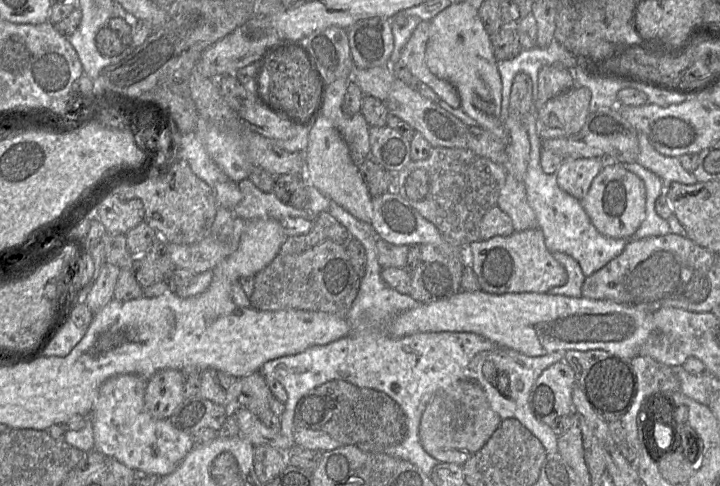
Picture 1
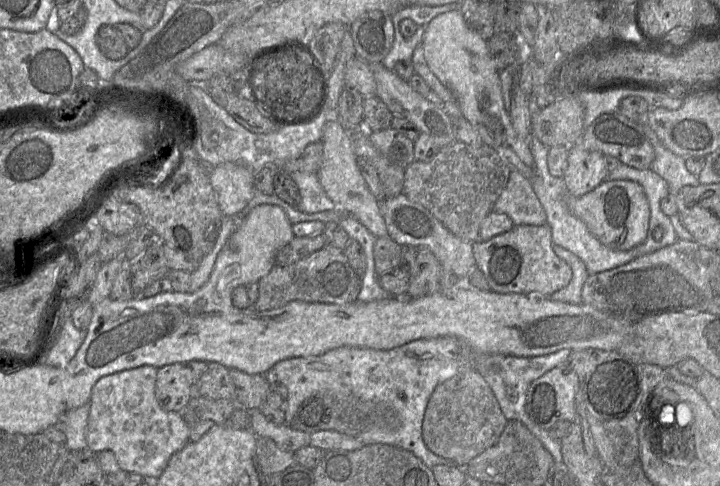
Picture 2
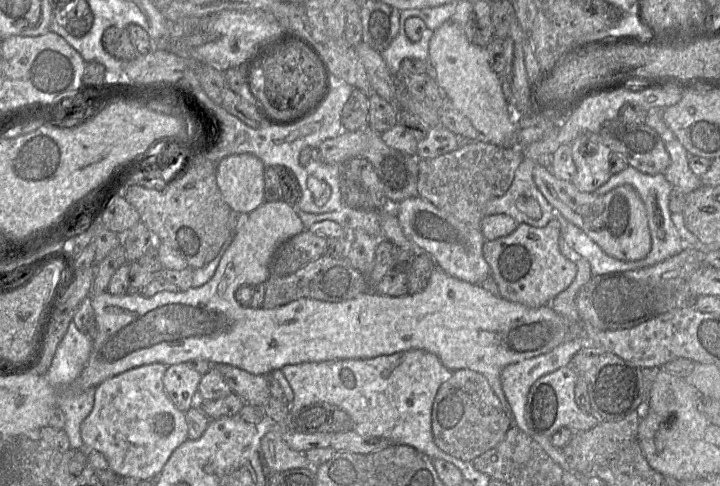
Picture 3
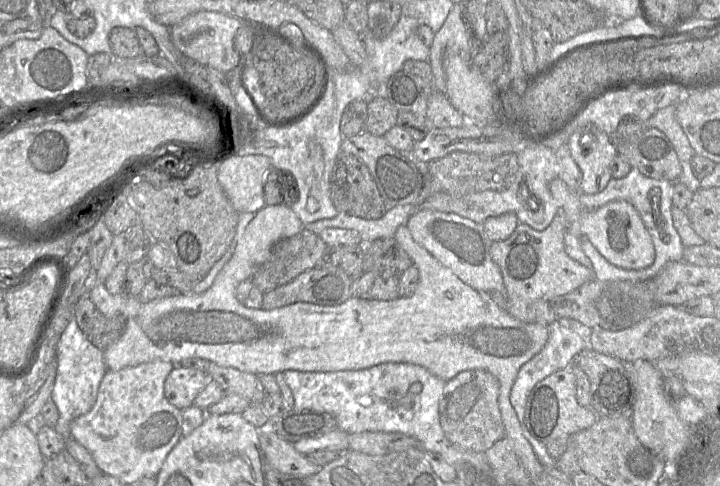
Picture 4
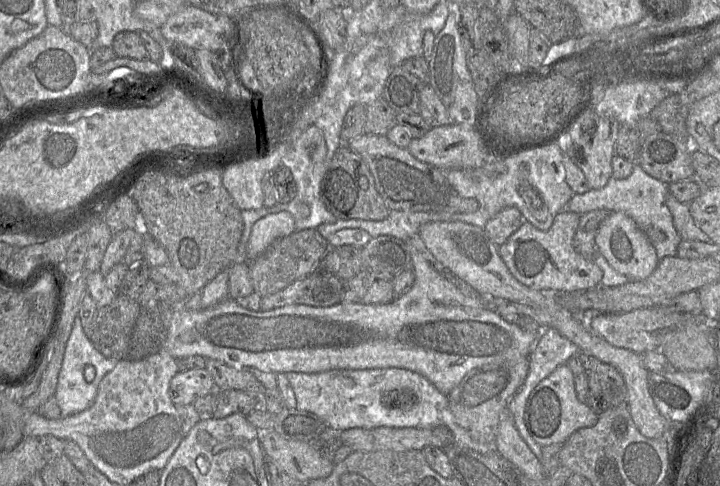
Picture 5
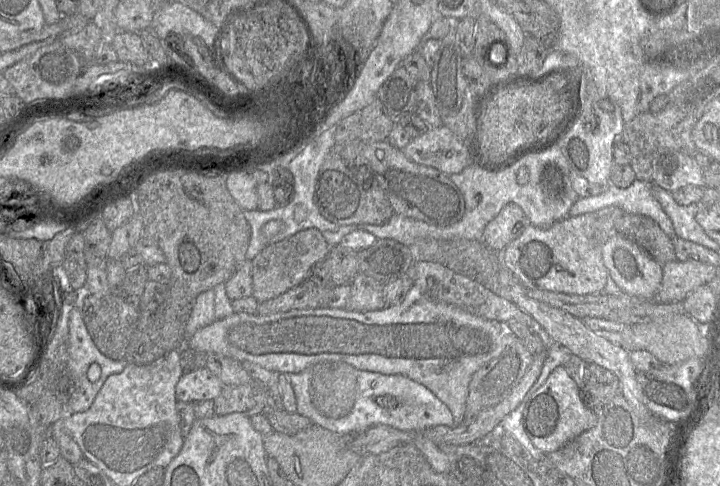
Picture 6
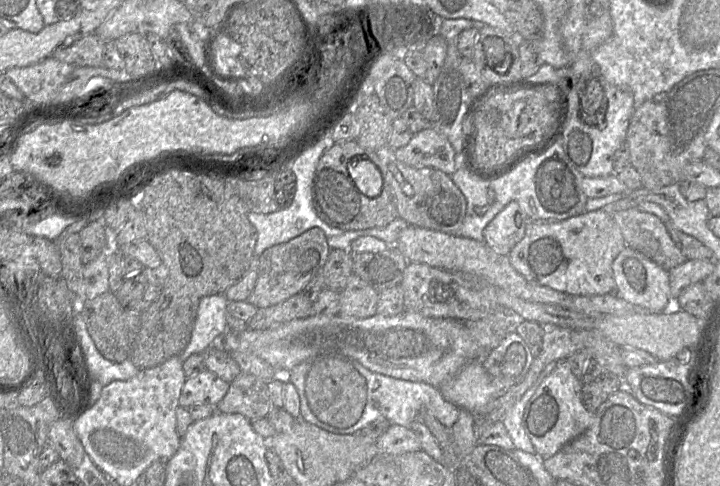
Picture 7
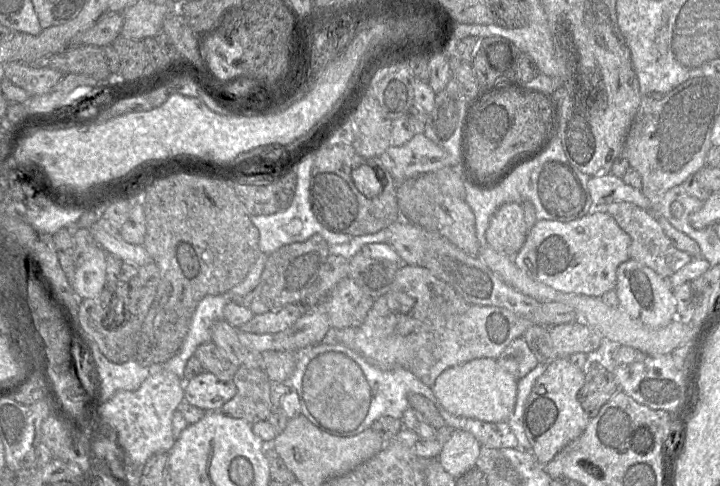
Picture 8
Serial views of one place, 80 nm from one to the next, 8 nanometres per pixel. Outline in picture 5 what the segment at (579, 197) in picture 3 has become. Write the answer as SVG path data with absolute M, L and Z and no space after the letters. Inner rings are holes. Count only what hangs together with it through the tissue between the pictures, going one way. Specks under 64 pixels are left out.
M610 212L602 221L595 236L595 245L597 252L611 267L630 280L646 279L658 265L658 257L652 243L635 221L623 212Z

